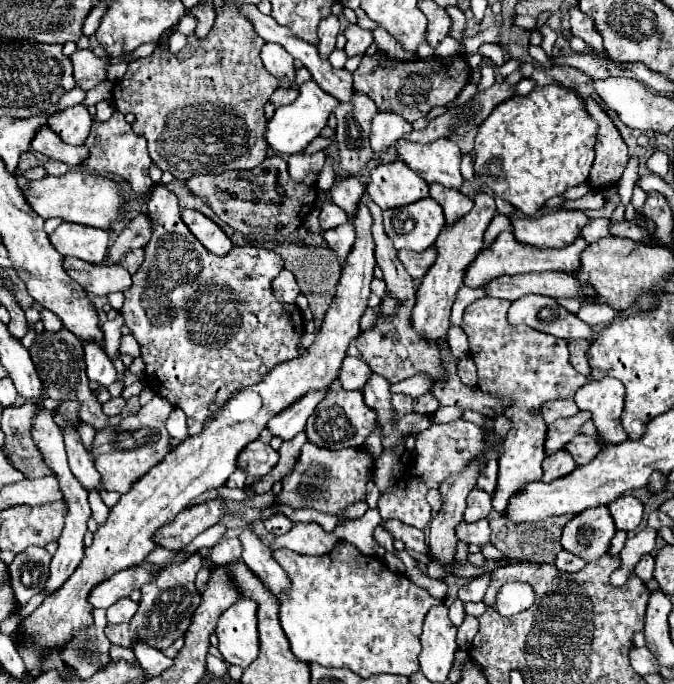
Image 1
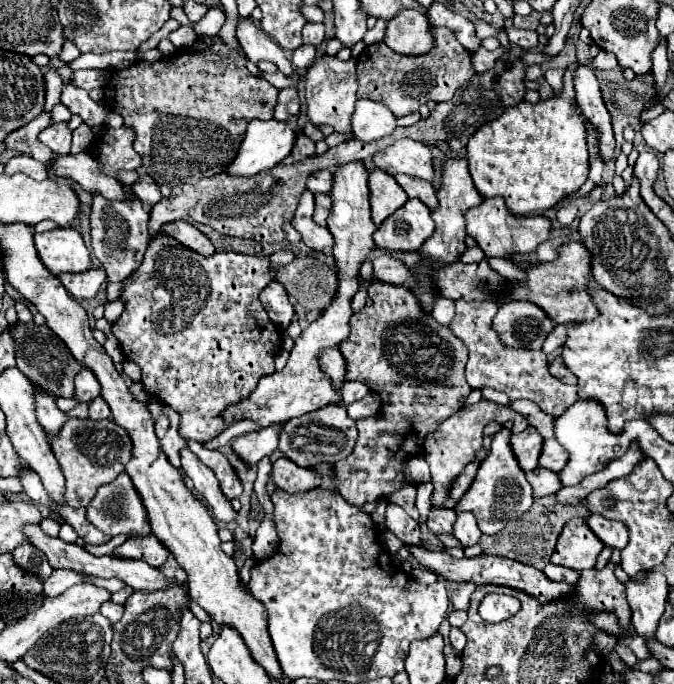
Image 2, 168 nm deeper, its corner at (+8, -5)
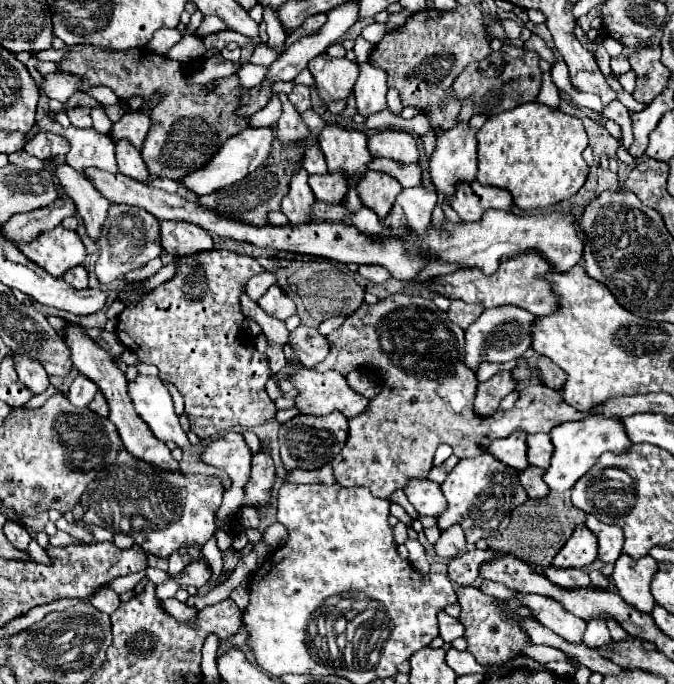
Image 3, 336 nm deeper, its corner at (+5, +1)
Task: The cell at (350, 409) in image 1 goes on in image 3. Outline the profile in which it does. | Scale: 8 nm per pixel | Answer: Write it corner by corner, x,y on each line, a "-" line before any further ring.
329,413
323,417
317,415
297,415
291,421
283,423
279,429
279,447
281,447
281,461
285,471
311,471
321,469
323,465
329,465
333,457
341,451
341,445
345,445
347,437
347,421
341,417
341,413

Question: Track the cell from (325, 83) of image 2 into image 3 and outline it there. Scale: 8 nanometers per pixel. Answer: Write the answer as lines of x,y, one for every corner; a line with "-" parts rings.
321,53
313,61
309,61
307,69
315,77
317,93
323,99
323,103
347,99
359,73
355,63
347,59
333,59
327,53

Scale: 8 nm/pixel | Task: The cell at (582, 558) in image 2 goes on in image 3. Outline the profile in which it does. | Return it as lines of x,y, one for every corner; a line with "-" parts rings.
579,525
567,545
553,557
553,567
583,569
597,559
597,539
585,525

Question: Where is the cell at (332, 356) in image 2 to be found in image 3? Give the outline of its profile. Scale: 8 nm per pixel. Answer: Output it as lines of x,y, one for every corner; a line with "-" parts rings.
299,325
295,331
291,331
287,343
293,347
299,361
309,369
315,369
315,365
319,365
329,355
325,337
305,325

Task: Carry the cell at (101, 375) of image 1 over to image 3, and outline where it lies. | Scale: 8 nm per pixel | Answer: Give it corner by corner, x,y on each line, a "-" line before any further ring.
79,375
79,377
75,377
73,383
71,383
69,393
67,393
67,399
69,399
75,407
87,407
87,405
93,401
93,397
95,397
97,391
99,391
99,389
97,389
97,385
93,385
93,381
89,381
89,379
85,379
83,375

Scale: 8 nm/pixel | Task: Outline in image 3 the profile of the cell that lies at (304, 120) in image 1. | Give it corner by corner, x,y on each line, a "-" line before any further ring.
247,127
243,129
239,135
231,137
225,141
225,145
221,145
221,149
211,157
211,161
207,165
203,165
201,169
185,175
183,179
179,179
179,183
187,189
187,191
193,191
195,195
209,195
209,193
215,193
223,187
229,187
237,181
241,181
245,175
253,173
267,157
269,157
269,151
271,151
271,141
273,141
273,129
269,127
263,127
263,129
253,129
253,127

